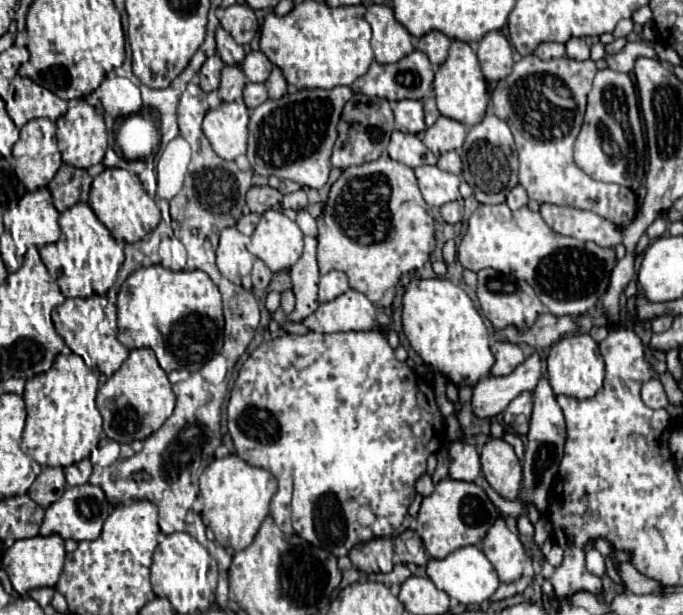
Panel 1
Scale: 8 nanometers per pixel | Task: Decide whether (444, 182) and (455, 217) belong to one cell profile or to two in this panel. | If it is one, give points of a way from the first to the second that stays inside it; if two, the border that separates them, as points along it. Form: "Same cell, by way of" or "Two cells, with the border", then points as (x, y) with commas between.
Two cells, with the border (438, 210), (443, 205), (445, 205), (445, 203), (450, 203), (451, 201), (462, 201)

